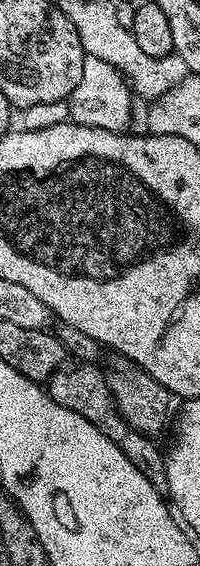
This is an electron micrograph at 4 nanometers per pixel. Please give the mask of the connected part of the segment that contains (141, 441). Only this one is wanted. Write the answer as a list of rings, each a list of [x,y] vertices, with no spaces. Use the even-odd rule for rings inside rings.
[[[57,371],[53,373],[46,385],[46,392],[49,397],[54,399],[54,403],[58,403],[62,407],[66,407],[70,411],[82,415],[90,423],[97,425],[103,433],[111,434],[113,432],[112,429],[117,429],[118,432],[124,433],[121,437],[117,436],[115,438],[117,447],[126,455],[126,459],[130,459],[130,463],[134,463],[134,467],[141,469],[151,479],[153,485],[157,487],[163,486],[165,454],[163,452],[152,453],[156,449],[155,443],[152,442],[155,440],[151,436],[139,433],[137,429],[129,429],[123,417],[113,412],[114,402],[111,388],[80,389],[79,379],[72,373],[64,372]]]

